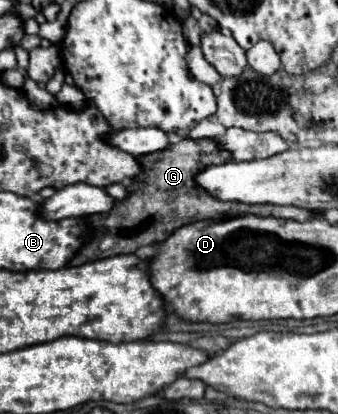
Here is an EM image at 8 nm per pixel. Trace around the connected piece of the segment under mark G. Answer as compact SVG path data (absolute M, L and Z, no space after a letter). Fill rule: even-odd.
M185 138L185 140L169 146L163 152L155 152L155 154L147 154L147 156L139 158L139 162L145 168L143 174L139 176L139 180L143 180L143 184L139 184L139 188L133 188L133 196L123 204L117 202L111 212L95 214L95 216L87 218L87 222L95 230L95 238L71 260L71 264L81 266L85 262L93 262L99 258L109 258L109 256L117 256L117 254L133 254L141 246L151 246L151 244L163 242L169 236L169 232L179 228L179 224L175 224L177 220L185 224L185 222L197 222L197 220L223 220L223 218L235 218L241 214L255 214L255 216L293 218L293 220L303 222L303 220L311 218L313 214L317 214L317 212L303 210L297 206L221 202L221 200L213 198L207 190L201 190L199 186L195 186L195 176L205 168L199 160L211 160L211 164L225 164L233 158L231 158L229 150L221 150L221 146L217 146L217 140L213 140L213 138L201 138L201 140ZM105 238L113 238L111 248L101 248L101 242Z

